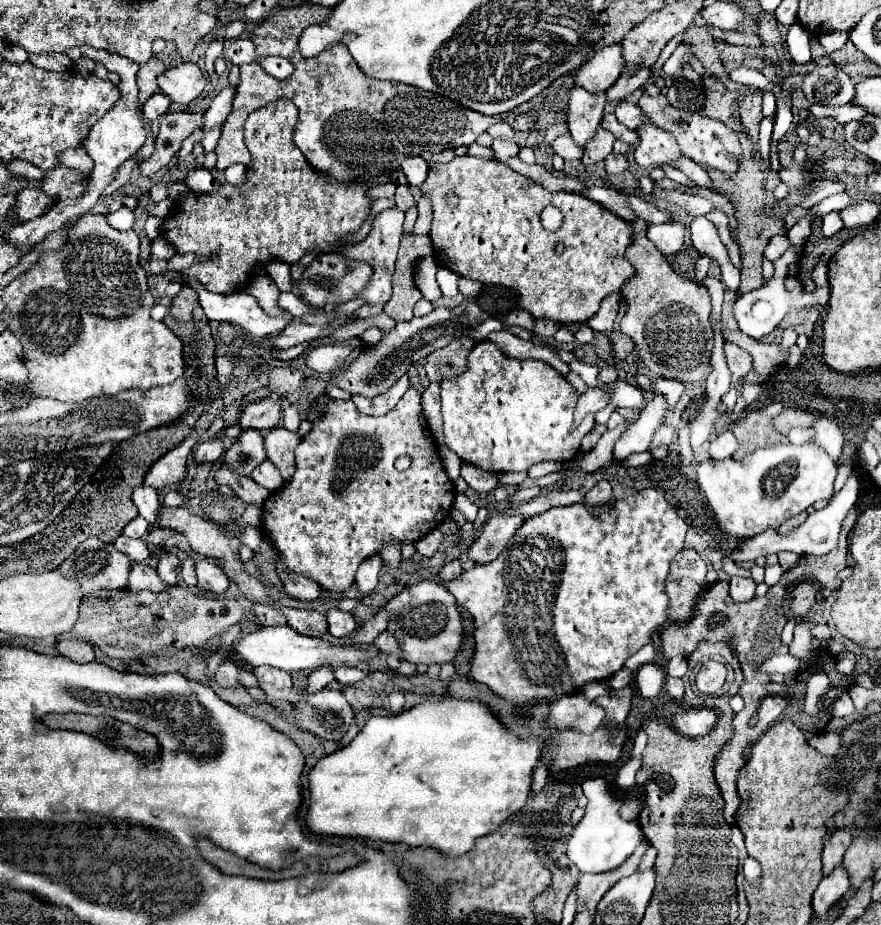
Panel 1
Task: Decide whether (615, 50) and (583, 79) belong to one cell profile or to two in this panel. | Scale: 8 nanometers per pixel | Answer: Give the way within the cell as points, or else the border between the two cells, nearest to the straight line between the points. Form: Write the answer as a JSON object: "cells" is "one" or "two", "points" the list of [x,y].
{"cells":"one","points":[[599,68]]}

